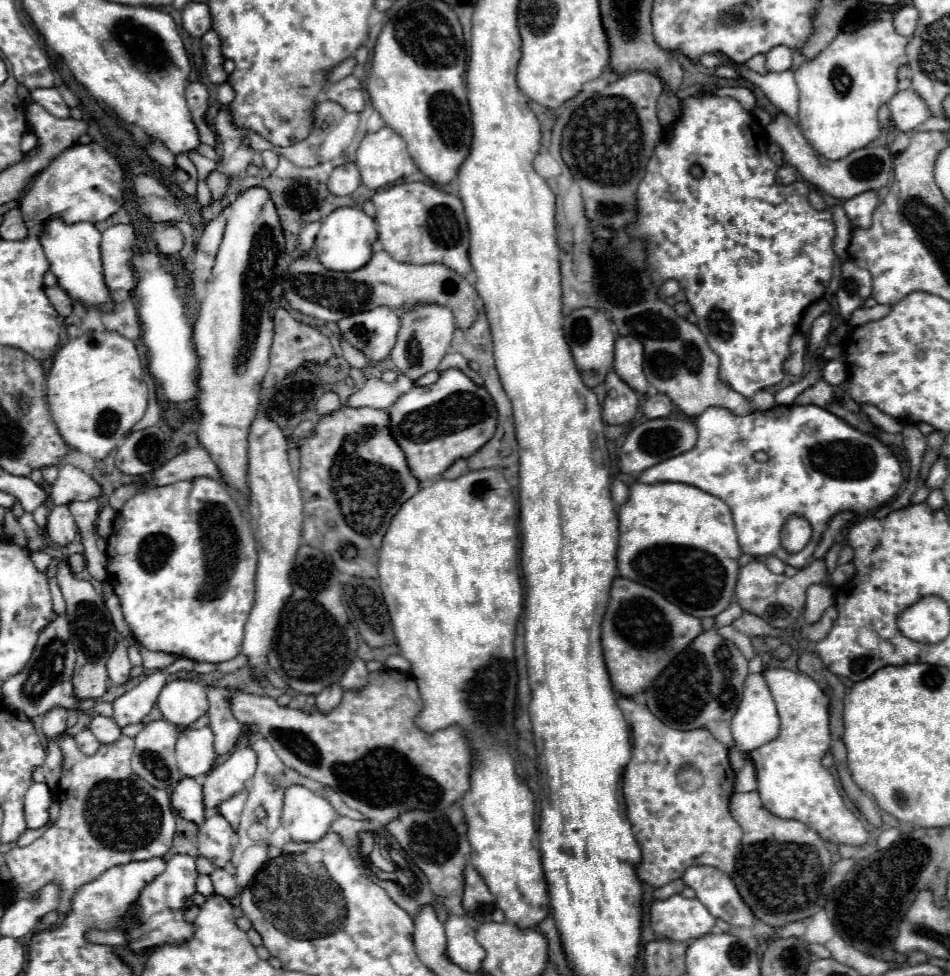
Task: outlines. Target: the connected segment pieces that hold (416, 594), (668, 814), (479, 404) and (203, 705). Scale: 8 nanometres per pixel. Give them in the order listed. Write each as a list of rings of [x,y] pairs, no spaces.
[[[484,469],[484,471],[468,471],[462,477],[454,479],[454,481],[436,481],[430,487],[420,489],[420,493],[416,493],[416,497],[410,497],[400,511],[396,513],[396,517],[392,519],[392,525],[388,527],[388,533],[384,535],[382,547],[380,547],[380,559],[378,559],[378,573],[380,573],[380,589],[384,593],[384,601],[388,605],[388,615],[392,621],[392,631],[396,637],[396,643],[400,647],[400,655],[412,665],[412,677],[418,683],[418,691],[422,697],[422,711],[416,715],[416,725],[420,731],[424,733],[436,733],[442,729],[448,729],[452,725],[458,725],[462,735],[468,741],[468,747],[472,751],[472,771],[470,771],[470,789],[464,793],[464,797],[460,799],[460,807],[464,811],[466,817],[466,825],[468,825],[468,841],[472,845],[472,857],[470,863],[472,867],[482,875],[484,883],[488,885],[488,889],[494,893],[500,909],[504,911],[506,919],[514,925],[518,925],[520,929],[528,929],[538,925],[546,915],[548,915],[548,885],[546,885],[546,877],[544,877],[544,869],[542,869],[542,861],[540,861],[540,849],[536,843],[536,827],[534,827],[534,797],[530,787],[524,783],[524,779],[518,775],[516,767],[518,761],[514,759],[514,751],[516,751],[516,741],[518,741],[518,733],[516,733],[516,695],[518,695],[518,669],[516,669],[516,657],[514,657],[514,635],[516,635],[516,621],[522,613],[522,587],[520,587],[520,575],[518,569],[514,571],[514,561],[516,561],[516,549],[518,549],[518,531],[516,531],[516,521],[518,521],[518,513],[516,513],[516,499],[512,495],[510,485],[506,483],[504,475],[494,471],[494,469]]]
[[[618,695],[616,701],[626,717],[633,742],[622,792],[634,837],[642,849],[636,875],[652,887],[680,879],[694,865],[710,865],[732,877],[742,833],[728,811],[734,793],[728,749],[708,729],[668,729],[644,703],[624,695]]]
[[[456,369],[442,371],[440,379],[428,387],[412,387],[398,397],[392,417],[392,433],[404,453],[408,453],[408,465],[420,481],[442,475],[456,459],[468,459],[482,449],[496,433],[498,413],[490,393],[476,385],[468,375]]]
[[[174,679],[164,685],[156,707],[166,721],[178,727],[188,727],[208,711],[206,689],[196,681]]]

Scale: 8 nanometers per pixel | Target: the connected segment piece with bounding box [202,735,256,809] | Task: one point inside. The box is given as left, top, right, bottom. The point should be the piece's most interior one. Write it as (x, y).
(227, 779)

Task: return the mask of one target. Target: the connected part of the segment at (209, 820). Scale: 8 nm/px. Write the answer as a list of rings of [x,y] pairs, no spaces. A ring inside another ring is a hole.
[[[220,813],[206,817],[198,827],[198,851],[216,867],[226,867],[226,863],[230,861],[232,839],[234,829]]]

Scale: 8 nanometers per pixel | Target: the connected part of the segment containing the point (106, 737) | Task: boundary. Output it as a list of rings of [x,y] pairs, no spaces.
[[[96,715],[90,723],[90,731],[94,733],[94,737],[100,741],[100,743],[112,743],[116,741],[122,733],[120,733],[120,727],[116,725],[116,721],[108,719],[108,717],[100,717]]]

